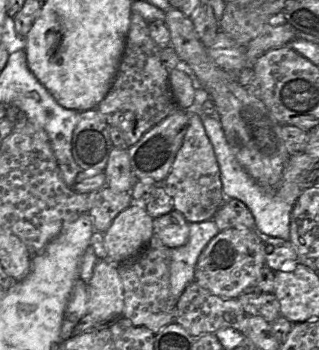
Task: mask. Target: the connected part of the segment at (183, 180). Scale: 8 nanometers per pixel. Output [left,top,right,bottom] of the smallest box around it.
[163,112,225,223]

